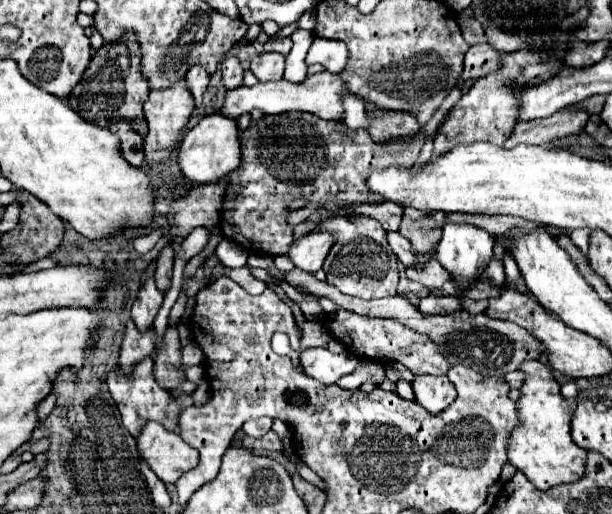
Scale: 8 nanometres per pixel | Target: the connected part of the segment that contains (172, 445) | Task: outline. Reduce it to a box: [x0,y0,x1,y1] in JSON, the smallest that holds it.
[136,421,198,483]

